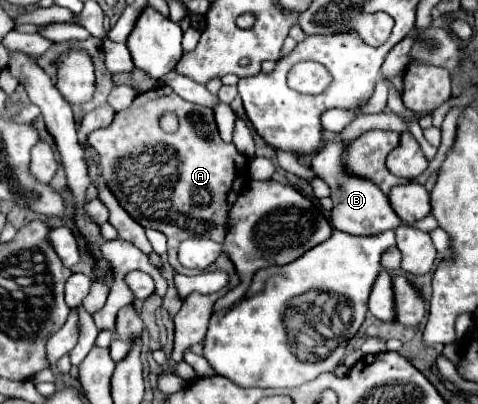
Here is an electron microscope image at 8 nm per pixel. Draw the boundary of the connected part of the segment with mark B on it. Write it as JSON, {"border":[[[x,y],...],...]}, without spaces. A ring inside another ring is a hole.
{"border":[[[329,140],[313,156],[313,162],[311,162],[319,178],[331,186],[331,200],[335,204],[331,212],[333,228],[351,236],[375,236],[385,230],[395,230],[401,224],[401,218],[391,208],[389,198],[373,182],[345,174],[341,166],[341,152],[343,152],[343,146],[339,144],[339,140]]]}

